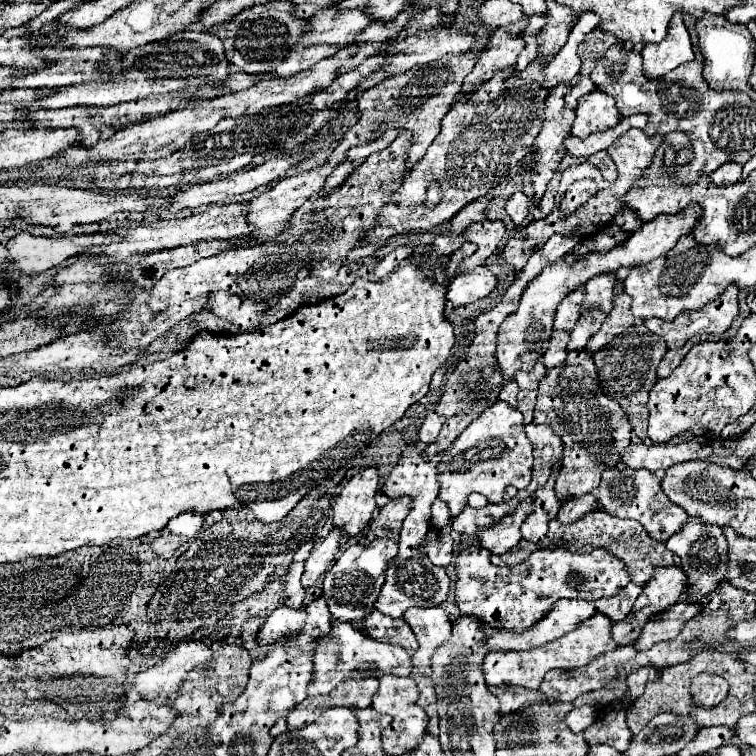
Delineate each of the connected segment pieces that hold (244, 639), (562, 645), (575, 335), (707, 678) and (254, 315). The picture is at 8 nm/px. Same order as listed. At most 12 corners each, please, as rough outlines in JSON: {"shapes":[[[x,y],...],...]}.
{"shapes":[[[251,615],[243,623],[241,645],[255,661],[265,657],[257,633],[263,617]],[[593,615],[527,651],[489,651],[487,685],[539,689],[551,669],[615,651],[613,623]],[[583,315],[571,331],[567,351],[585,349],[605,315]],[[699,673],[691,679],[695,707],[715,707],[727,697],[727,681]],[[227,291],[209,295],[203,309],[249,331],[267,305]]]}

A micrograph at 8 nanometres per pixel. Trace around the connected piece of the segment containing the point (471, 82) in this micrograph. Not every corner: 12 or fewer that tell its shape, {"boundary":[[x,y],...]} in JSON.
{"boundary":[[497,29],[465,78],[471,93],[495,71],[513,67],[525,49],[523,33]]}

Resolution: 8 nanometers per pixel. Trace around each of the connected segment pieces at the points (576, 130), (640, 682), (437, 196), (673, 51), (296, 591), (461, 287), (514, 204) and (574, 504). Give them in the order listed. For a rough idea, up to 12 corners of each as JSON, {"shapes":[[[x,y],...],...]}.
{"shapes":[[[611,95],[579,99],[571,135],[585,139],[621,121]],[[643,667],[627,675],[629,693],[637,697],[645,683],[657,675],[657,669]],[[439,183],[427,189],[427,207],[435,207],[441,201],[443,189]],[[675,15],[661,43],[647,43],[643,75],[659,79],[693,61],[693,47]],[[305,543],[293,557],[283,587],[285,603],[303,605],[303,563],[313,543]],[[487,267],[455,275],[447,299],[459,307],[487,297],[499,277]],[[517,192],[507,201],[506,212],[513,223],[529,213],[529,197]],[[593,493],[567,501],[557,521],[571,525],[599,511]]]}

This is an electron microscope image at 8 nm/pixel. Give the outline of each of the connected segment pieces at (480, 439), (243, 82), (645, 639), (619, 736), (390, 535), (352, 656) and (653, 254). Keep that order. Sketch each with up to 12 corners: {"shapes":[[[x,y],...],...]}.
{"shapes":[[[485,409],[437,465],[451,515],[531,481],[523,415]],[[243,71],[229,73],[223,81],[231,91],[241,91],[255,83],[255,75]],[[701,603],[671,605],[649,619],[635,643],[647,651],[677,637],[697,617]],[[625,709],[605,713],[583,731],[589,745],[627,751]],[[411,497],[391,499],[369,521],[365,539],[399,541]],[[351,623],[315,641],[311,695],[345,679],[407,677],[411,655]],[[701,211],[643,223],[605,253],[547,265],[499,327],[507,379],[549,347],[557,305],[595,275],[663,257]]]}

